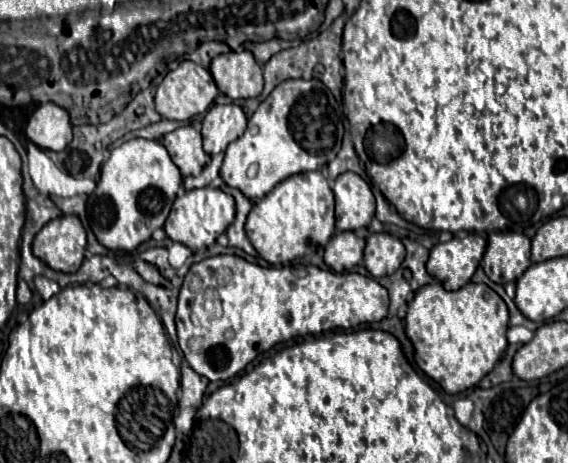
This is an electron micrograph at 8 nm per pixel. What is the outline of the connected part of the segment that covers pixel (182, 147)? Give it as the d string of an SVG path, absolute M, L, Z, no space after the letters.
M181 126L161 138L163 146L167 148L173 162L179 166L183 176L199 176L207 154L201 146L201 134L193 126Z

